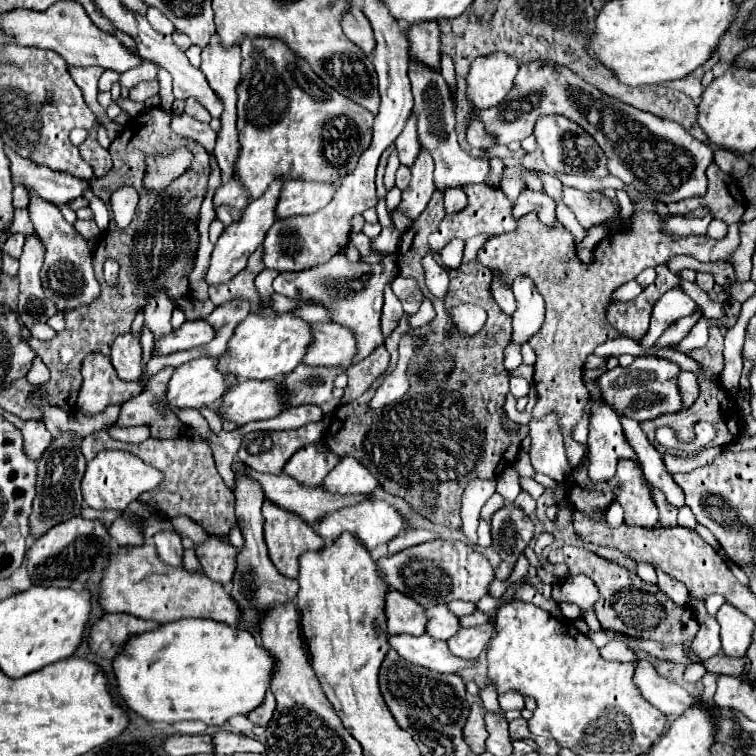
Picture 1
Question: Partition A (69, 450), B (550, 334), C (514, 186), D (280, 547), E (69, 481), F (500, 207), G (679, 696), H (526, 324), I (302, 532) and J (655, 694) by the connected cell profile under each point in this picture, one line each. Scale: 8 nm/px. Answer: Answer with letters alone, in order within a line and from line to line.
A E
B
C
D I
F
G J
H

